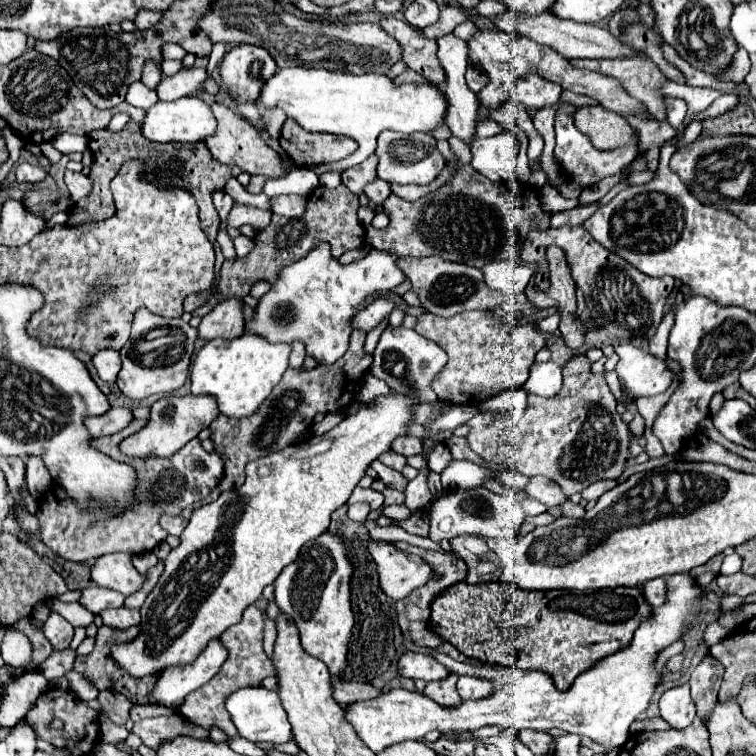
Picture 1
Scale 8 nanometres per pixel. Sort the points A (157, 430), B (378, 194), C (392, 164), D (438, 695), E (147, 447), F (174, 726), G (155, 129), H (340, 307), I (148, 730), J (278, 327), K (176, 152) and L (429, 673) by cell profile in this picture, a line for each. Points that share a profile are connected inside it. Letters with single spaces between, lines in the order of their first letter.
A E
B
C
D
F I
G
H J
K
L

